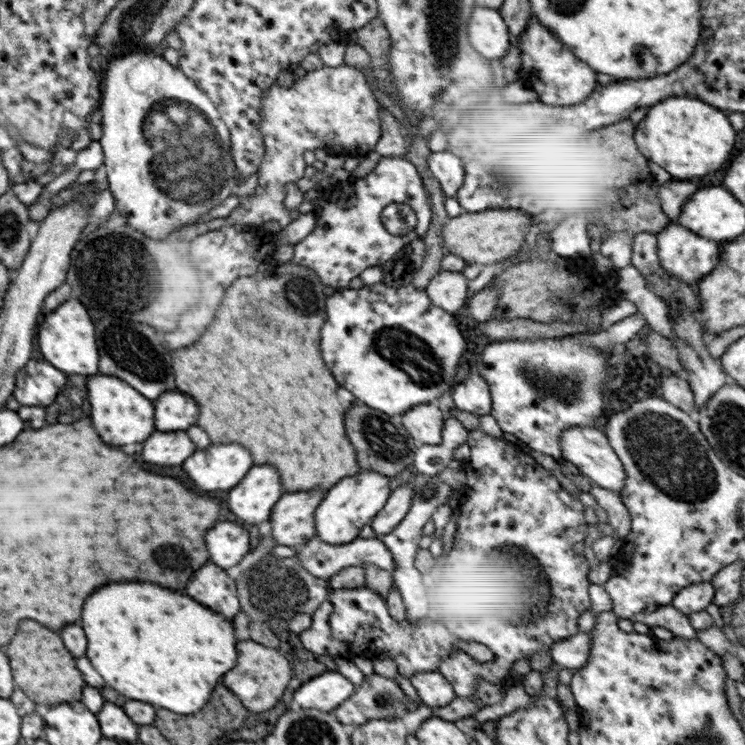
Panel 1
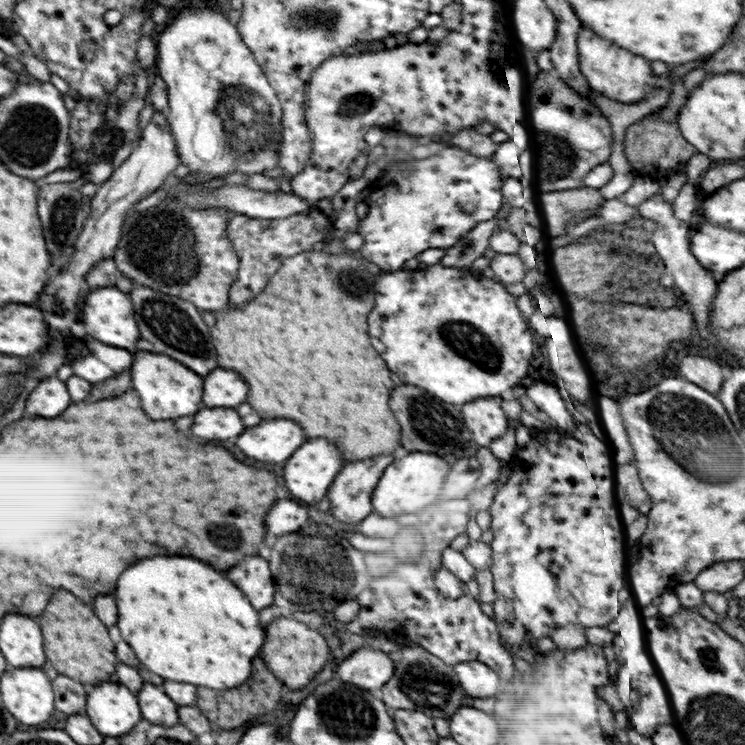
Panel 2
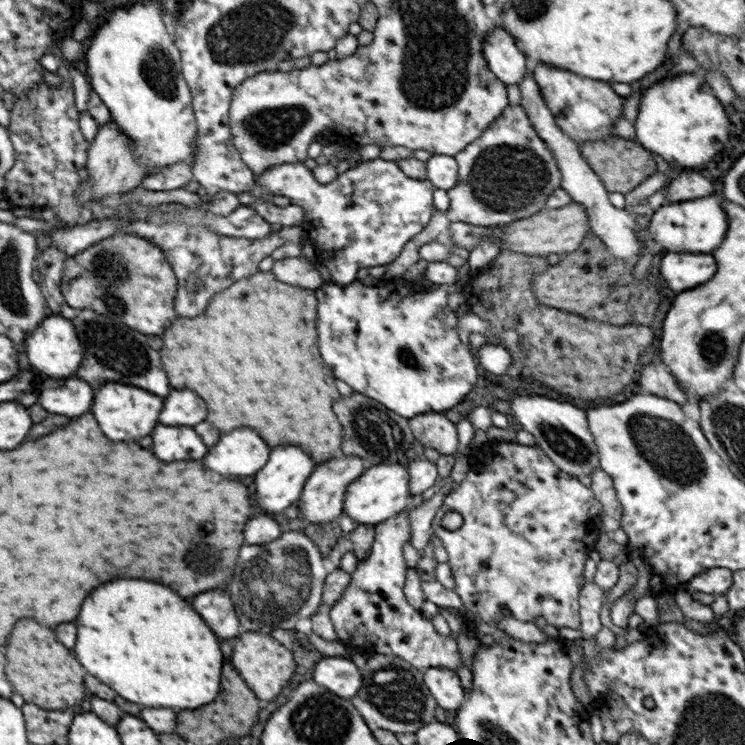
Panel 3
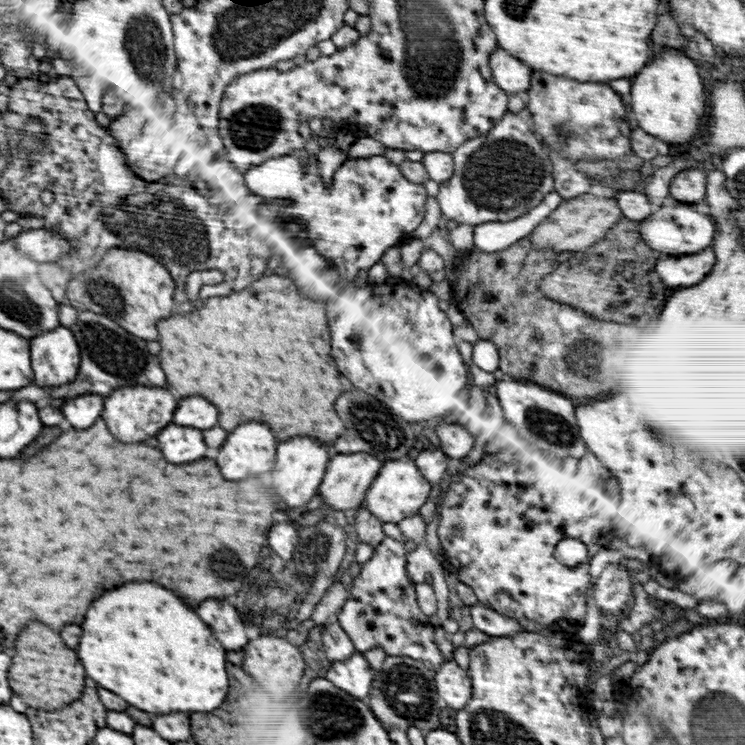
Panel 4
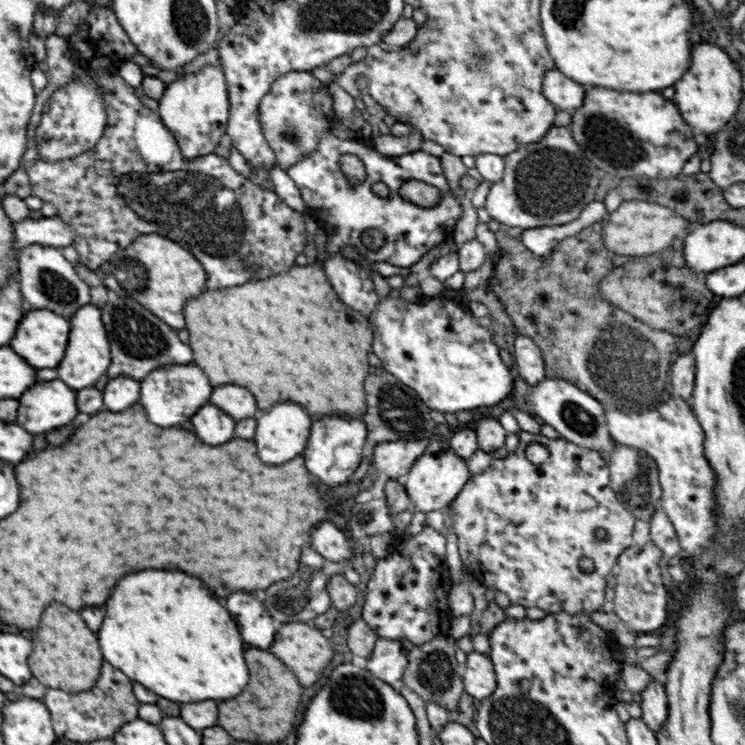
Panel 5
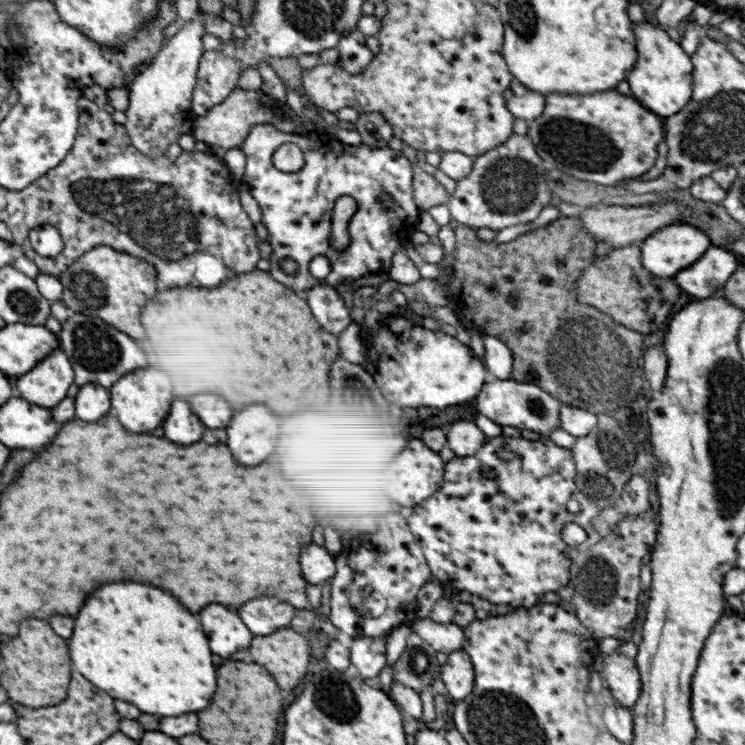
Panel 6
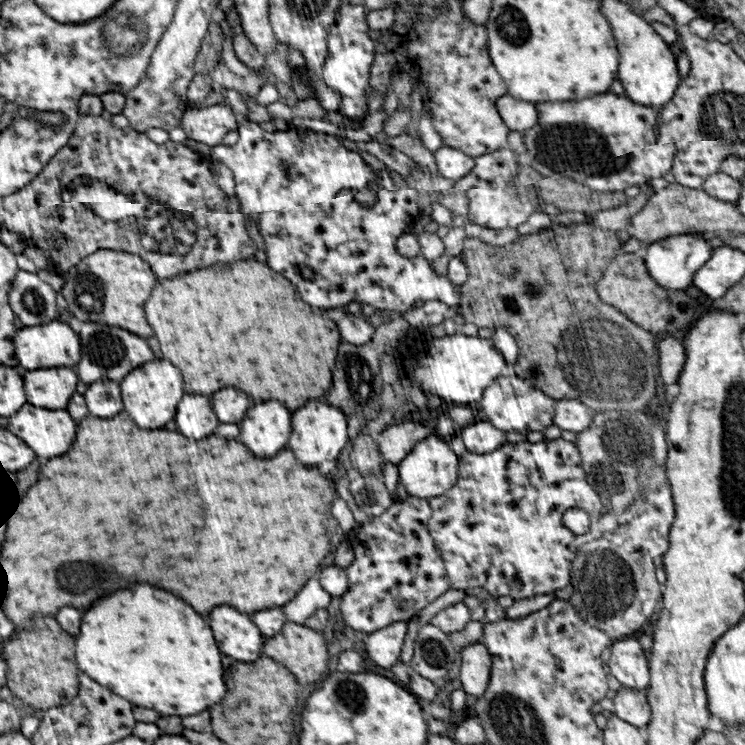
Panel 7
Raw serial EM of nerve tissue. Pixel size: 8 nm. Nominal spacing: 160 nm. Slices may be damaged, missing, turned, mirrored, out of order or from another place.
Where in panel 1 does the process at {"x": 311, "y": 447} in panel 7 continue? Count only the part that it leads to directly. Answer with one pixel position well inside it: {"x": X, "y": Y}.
{"x": 252, "y": 500}

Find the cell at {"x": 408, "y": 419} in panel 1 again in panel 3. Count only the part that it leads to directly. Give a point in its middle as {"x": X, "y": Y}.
{"x": 434, "y": 430}

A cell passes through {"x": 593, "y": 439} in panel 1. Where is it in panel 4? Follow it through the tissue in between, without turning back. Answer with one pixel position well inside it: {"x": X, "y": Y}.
{"x": 548, "y": 419}

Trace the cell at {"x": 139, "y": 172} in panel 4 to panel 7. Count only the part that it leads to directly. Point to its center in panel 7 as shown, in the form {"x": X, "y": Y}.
{"x": 159, "y": 102}

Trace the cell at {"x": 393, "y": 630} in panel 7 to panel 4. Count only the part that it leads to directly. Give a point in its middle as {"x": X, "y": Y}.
{"x": 355, "y": 676}

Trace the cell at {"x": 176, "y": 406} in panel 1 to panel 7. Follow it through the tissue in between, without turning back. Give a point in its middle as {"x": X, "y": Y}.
{"x": 230, "y": 405}

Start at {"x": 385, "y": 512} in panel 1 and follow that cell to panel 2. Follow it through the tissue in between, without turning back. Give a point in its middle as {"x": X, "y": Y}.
{"x": 464, "y": 476}

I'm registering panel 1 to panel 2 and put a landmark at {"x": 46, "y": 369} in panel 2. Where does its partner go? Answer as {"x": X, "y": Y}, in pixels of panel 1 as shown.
{"x": 0, "y": 399}

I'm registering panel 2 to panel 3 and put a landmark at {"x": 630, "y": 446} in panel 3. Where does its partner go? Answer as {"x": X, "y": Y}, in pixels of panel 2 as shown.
{"x": 656, "y": 430}

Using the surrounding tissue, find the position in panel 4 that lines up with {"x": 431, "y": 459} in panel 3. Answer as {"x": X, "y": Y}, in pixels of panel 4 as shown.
{"x": 436, "y": 463}

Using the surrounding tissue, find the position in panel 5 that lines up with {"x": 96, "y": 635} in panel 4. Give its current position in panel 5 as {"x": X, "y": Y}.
{"x": 119, "y": 619}

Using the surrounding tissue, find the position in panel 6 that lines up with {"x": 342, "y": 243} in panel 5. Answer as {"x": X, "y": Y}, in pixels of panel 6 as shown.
{"x": 303, "y": 249}

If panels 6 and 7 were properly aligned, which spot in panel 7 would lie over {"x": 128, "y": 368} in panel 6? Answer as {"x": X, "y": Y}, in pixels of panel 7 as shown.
{"x": 137, "y": 367}

